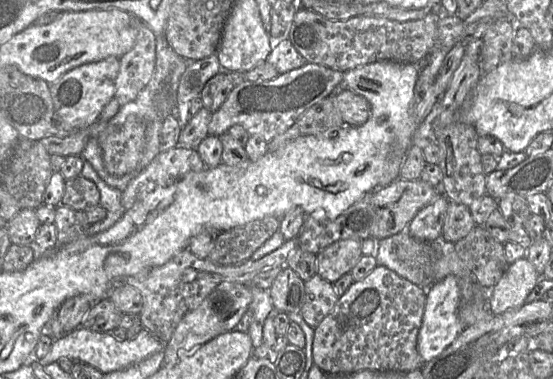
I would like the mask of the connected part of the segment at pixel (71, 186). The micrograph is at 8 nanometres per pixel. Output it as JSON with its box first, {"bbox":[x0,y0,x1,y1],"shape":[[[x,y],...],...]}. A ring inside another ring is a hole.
{"bbox":[61,175,100,211],"shape":[[[82,175],[66,180],[61,204],[84,211],[88,207],[98,205],[99,202],[100,192],[93,181]]]}

